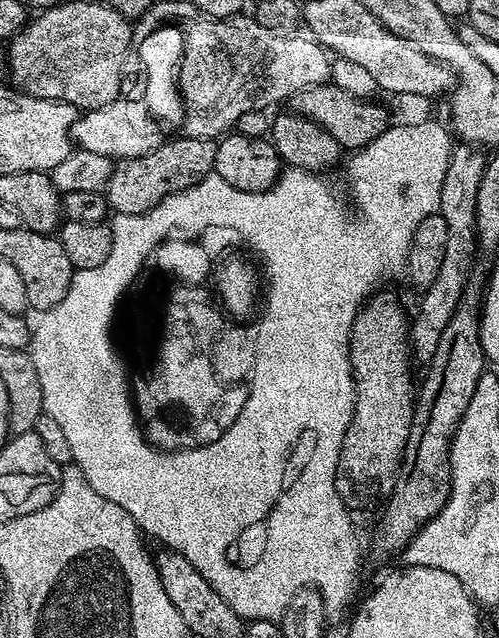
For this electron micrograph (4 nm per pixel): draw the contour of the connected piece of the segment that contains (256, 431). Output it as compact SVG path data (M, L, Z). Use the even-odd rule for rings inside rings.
M421 121L418 125L397 125L390 124L379 139L365 146L364 149L358 149L352 154L349 166L345 169L345 177L349 180L349 193L353 196L353 205L357 208L358 217L349 213L345 206L345 201L339 194L333 190L333 185L329 181L324 181L320 172L311 169L298 169L289 167L277 178L277 184L269 189L264 189L258 193L251 191L239 191L239 187L231 187L221 178L217 172L212 172L199 183L195 183L187 191L171 195L163 199L151 211L140 213L139 215L116 214L112 218L111 228L113 231L113 242L111 243L111 255L99 263L99 267L90 269L79 269L73 274L73 282L55 307L44 310L41 317L31 329L31 344L27 350L33 359L35 375L39 375L39 387L41 388L41 408L44 416L55 419L59 423L59 431L63 431L63 439L67 439L67 447L71 447L73 456L72 464L83 471L87 483L103 495L103 499L111 499L123 511L135 519L138 529L146 538L154 537L166 549L174 549L211 587L222 597L226 603L232 607L237 614L246 622L250 621L277 621L283 615L287 603L291 603L291 595L295 591L320 586L320 581L325 577L325 589L323 596L325 599L325 608L330 614L337 613L340 609L345 609L349 605L349 600L353 597L353 592L357 589L357 572L361 569L361 549L357 546L357 533L353 530L353 521L350 510L345 508L345 504L339 499L337 489L333 485L333 480L337 474L337 460L341 444L345 438L347 427L353 418L353 408L355 407L355 387L353 386L353 368L349 362L349 336L351 327L355 323L357 313L366 304L367 299L374 296L375 291L382 288L384 281L389 281L398 272L399 274L405 268L405 262L409 256L409 244L415 235L415 227L423 223L431 214L438 212L441 207L441 196L443 195L443 179L447 175L447 163L449 154L453 152L454 142L449 142L451 133L448 128L445 129L437 121ZM202 225L229 225L241 227L244 230L245 237L256 245L260 250L261 257L265 257L265 264L269 268L270 280L273 281L273 289L269 289L269 313L265 313L265 325L261 325L261 353L257 353L257 381L249 390L253 392L252 401L243 401L241 404L245 411L243 414L236 414L230 422L232 432L224 440L214 438L210 440L210 445L201 445L185 449L179 455L168 455L167 457L158 456L158 453L150 452L146 449L146 438L139 438L137 429L134 428L133 417L130 416L129 404L126 404L126 394L123 391L121 367L114 358L113 349L109 345L107 327L110 321L110 314L113 310L114 302L117 301L118 294L121 294L125 285L129 284L129 279L136 273L137 266L141 264L141 257L153 248L154 241L159 237L164 237L171 229L188 230L201 229Z

